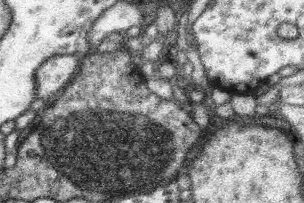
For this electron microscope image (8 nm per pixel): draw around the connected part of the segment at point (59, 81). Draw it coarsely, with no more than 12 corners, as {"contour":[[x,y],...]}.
{"contour":[[80,55],[48,58],[36,70],[38,99],[52,101],[72,81]]}

